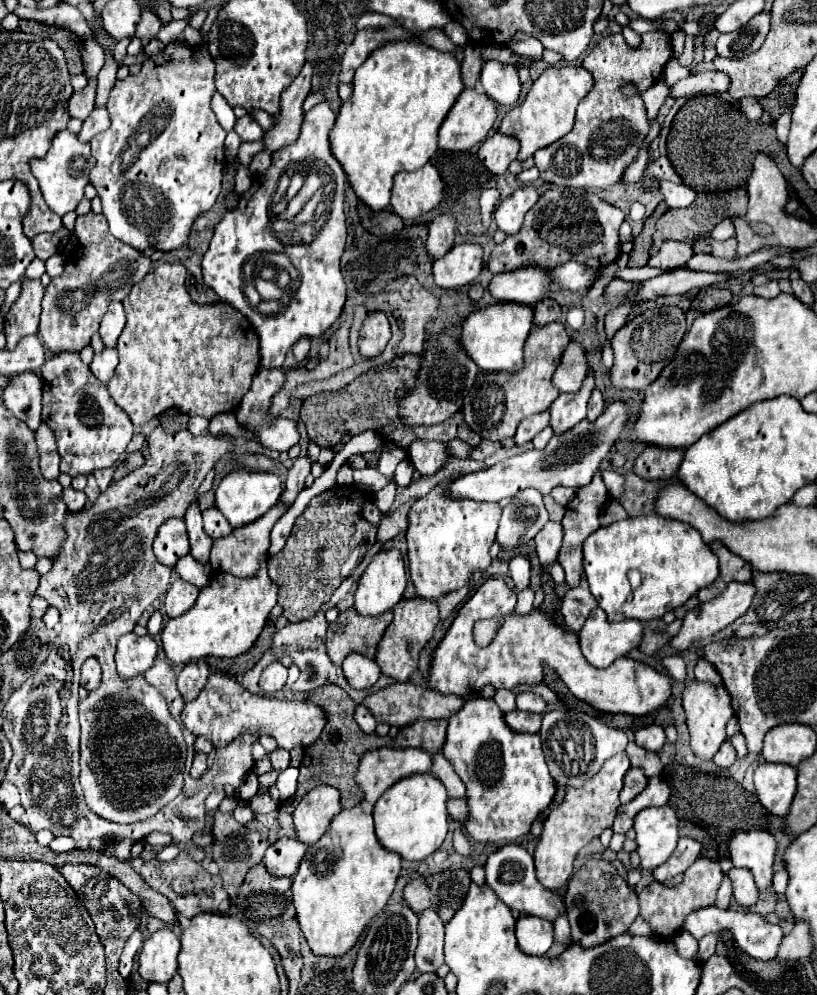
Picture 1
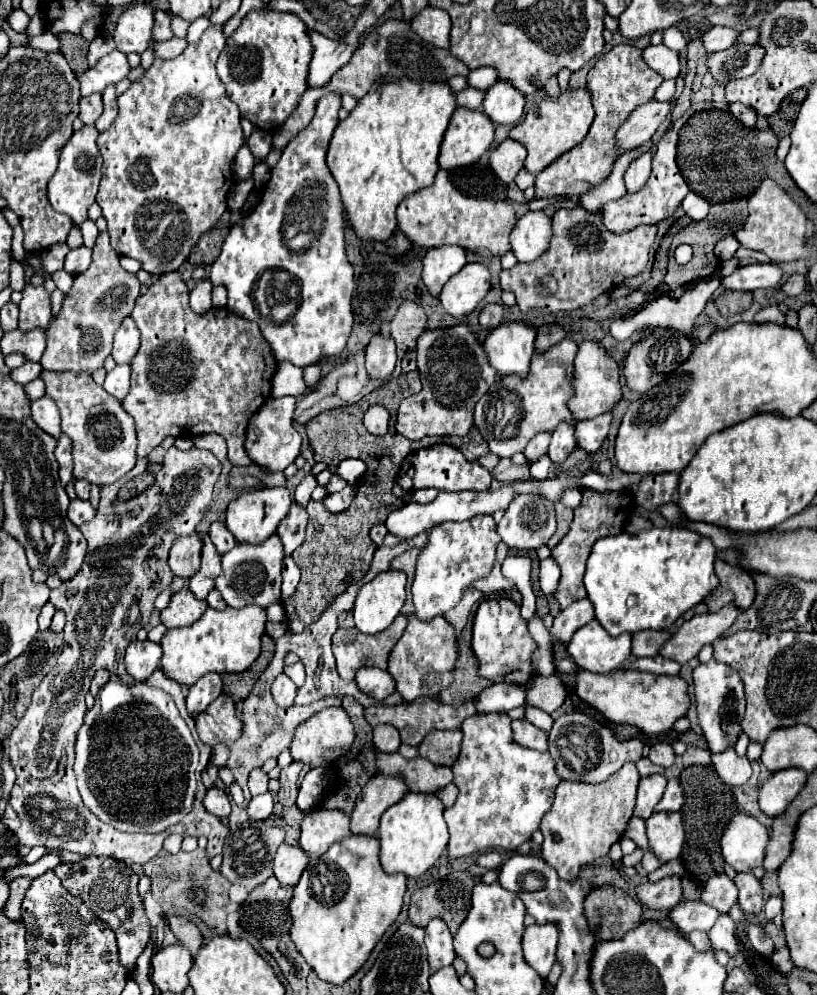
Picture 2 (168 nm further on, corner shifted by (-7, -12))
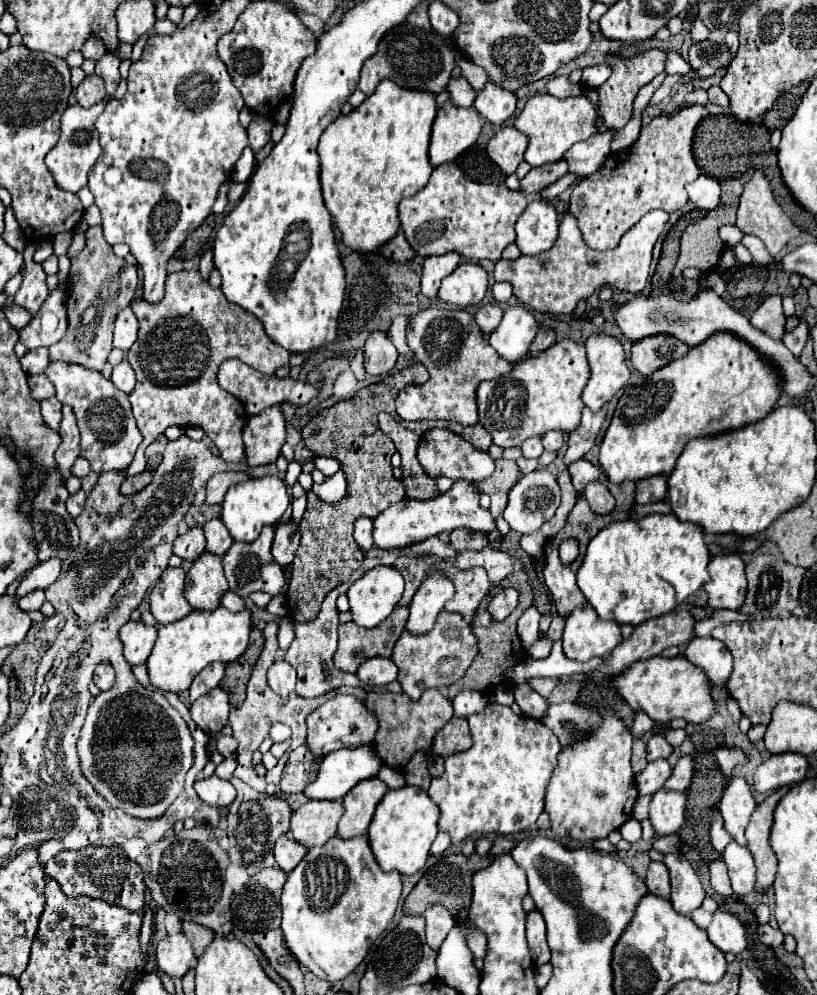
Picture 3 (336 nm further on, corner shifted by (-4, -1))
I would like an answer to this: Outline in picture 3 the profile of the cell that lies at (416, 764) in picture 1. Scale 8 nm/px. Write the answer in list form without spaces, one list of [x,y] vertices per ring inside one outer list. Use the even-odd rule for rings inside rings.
[[[366,779],[360,781],[346,797],[344,797],[344,815],[338,823],[338,837],[350,839],[356,835],[366,835],[368,825],[372,821],[374,809],[378,801],[388,791],[386,783],[380,779]]]

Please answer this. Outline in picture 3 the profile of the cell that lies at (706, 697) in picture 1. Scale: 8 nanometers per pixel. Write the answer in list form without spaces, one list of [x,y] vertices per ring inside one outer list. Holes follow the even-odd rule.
[[[694,637],[688,643],[684,657],[690,663],[704,669],[714,687],[726,685],[726,681],[732,673],[732,655],[726,649],[726,645],[722,645],[714,637]]]

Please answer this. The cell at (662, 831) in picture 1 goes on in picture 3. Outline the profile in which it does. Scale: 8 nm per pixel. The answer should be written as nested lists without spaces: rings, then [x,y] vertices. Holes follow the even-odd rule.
[[[660,789],[650,801],[650,821],[658,835],[672,835],[684,823],[686,813],[686,793]]]

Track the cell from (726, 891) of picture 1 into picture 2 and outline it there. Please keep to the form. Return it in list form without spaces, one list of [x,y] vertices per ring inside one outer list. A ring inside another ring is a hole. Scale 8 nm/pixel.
[[[721,914],[717,924],[709,932],[711,944],[715,950],[725,950],[729,956],[735,956],[737,952],[737,938],[735,938],[735,922],[729,914]]]

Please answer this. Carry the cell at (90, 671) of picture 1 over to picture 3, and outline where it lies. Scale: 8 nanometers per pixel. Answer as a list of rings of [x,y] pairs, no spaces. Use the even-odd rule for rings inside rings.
[[[100,663],[94,671],[94,683],[100,691],[108,691],[114,685],[114,669],[110,663]]]

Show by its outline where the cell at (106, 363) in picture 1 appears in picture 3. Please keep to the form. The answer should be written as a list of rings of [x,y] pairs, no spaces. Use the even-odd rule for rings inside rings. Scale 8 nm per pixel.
[[[122,361],[120,365],[114,367],[112,383],[114,383],[120,391],[124,391],[124,393],[132,393],[134,385],[136,385],[136,375],[134,375],[134,369],[130,367],[128,361]]]

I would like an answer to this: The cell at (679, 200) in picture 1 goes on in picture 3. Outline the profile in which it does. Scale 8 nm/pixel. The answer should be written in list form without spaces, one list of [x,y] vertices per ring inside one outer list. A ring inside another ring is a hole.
[[[700,175],[696,181],[692,181],[688,187],[690,201],[696,203],[700,209],[716,209],[720,203],[720,183],[712,175]]]

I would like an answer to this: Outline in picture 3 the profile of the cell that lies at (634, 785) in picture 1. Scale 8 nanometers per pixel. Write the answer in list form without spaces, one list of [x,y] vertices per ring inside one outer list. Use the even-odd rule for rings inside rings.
[[[658,759],[654,763],[648,763],[646,769],[636,777],[636,785],[638,785],[638,791],[642,795],[646,793],[656,793],[658,789],[664,787],[666,779],[670,777],[670,763],[666,759]]]

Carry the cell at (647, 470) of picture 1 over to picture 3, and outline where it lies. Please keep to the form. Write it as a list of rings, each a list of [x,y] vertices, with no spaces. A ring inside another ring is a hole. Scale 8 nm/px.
[[[656,475],[656,477],[648,477],[648,479],[640,479],[636,483],[636,503],[644,505],[644,503],[656,503],[666,499],[666,491],[668,491],[668,483],[664,475]]]

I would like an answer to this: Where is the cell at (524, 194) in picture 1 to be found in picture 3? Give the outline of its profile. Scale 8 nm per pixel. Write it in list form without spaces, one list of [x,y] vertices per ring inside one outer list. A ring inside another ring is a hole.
[[[532,201],[516,223],[516,245],[522,255],[548,251],[558,237],[558,213],[548,201]]]

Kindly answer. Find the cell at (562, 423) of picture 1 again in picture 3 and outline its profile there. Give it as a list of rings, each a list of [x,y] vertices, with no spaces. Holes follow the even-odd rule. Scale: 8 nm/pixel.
[[[548,431],[542,437],[542,445],[544,445],[546,451],[560,451],[562,445],[564,445],[564,433],[560,433],[560,431]]]

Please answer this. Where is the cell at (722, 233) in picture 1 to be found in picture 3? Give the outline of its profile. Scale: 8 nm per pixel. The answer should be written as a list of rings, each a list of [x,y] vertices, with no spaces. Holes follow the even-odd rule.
[[[728,225],[728,227],[722,227],[720,229],[720,237],[722,237],[722,241],[726,243],[726,245],[736,245],[736,243],[740,243],[740,239],[744,237],[744,233],[738,229],[738,227],[734,227],[734,225]]]

